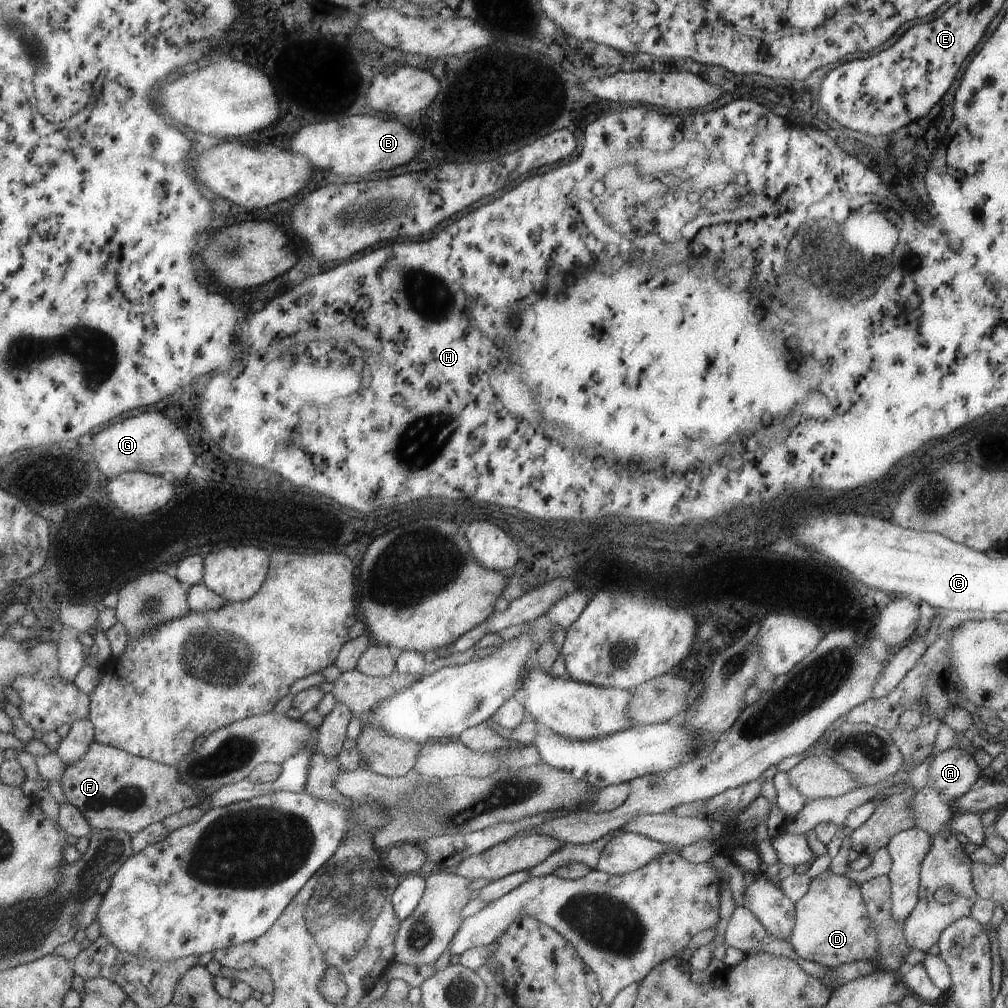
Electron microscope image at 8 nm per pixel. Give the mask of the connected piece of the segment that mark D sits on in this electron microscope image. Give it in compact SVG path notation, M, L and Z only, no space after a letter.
M826 869L810 879L805 894L794 902L794 909L794 925L788 941L799 958L817 962L825 969L858 960L875 962L878 955L876 934L857 882Z

